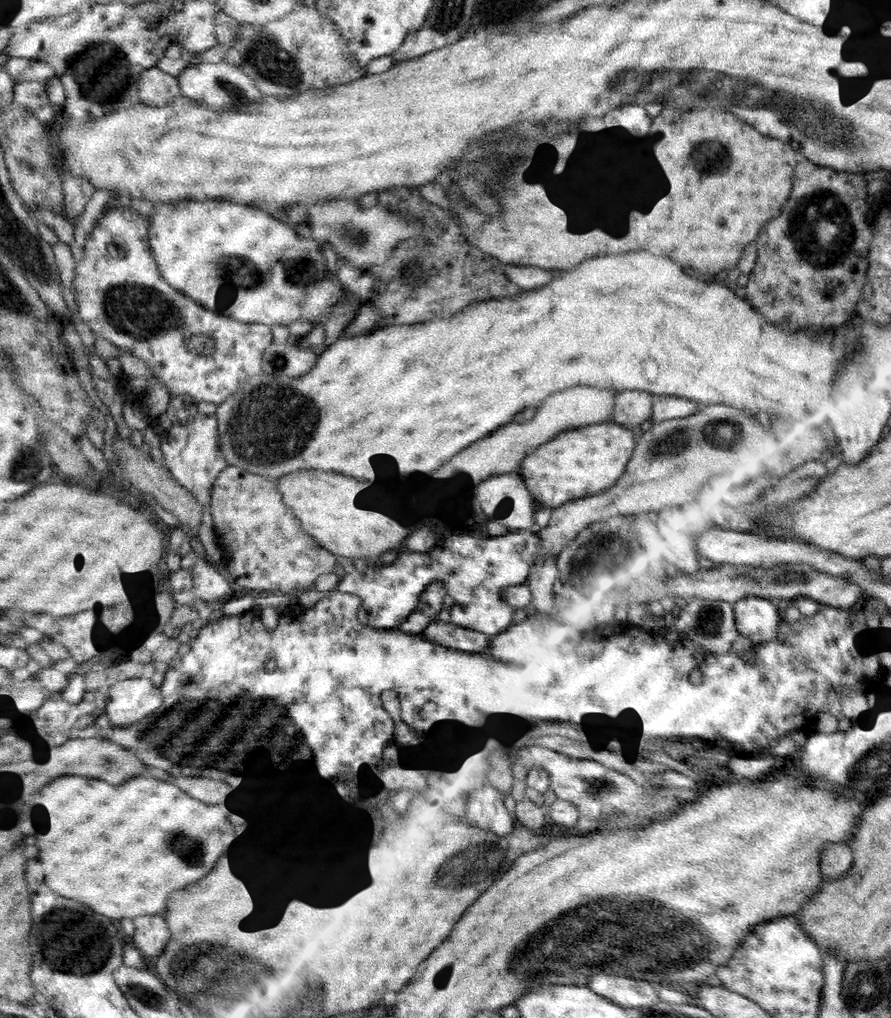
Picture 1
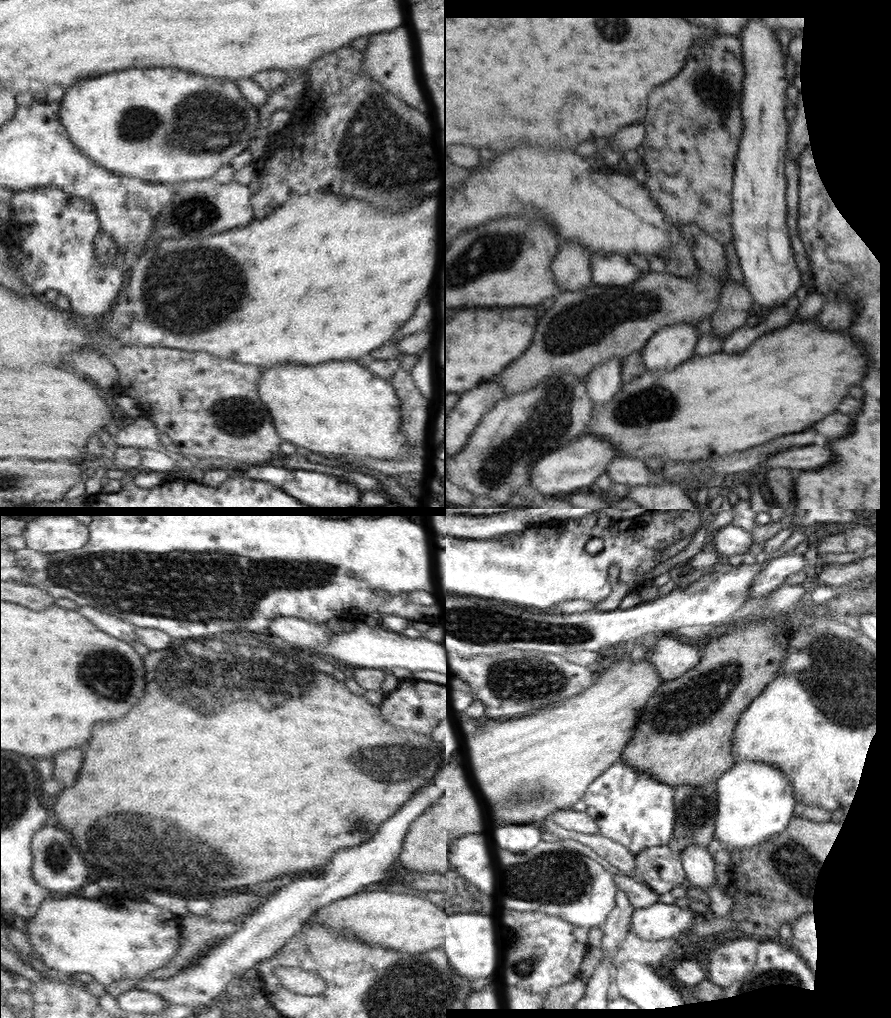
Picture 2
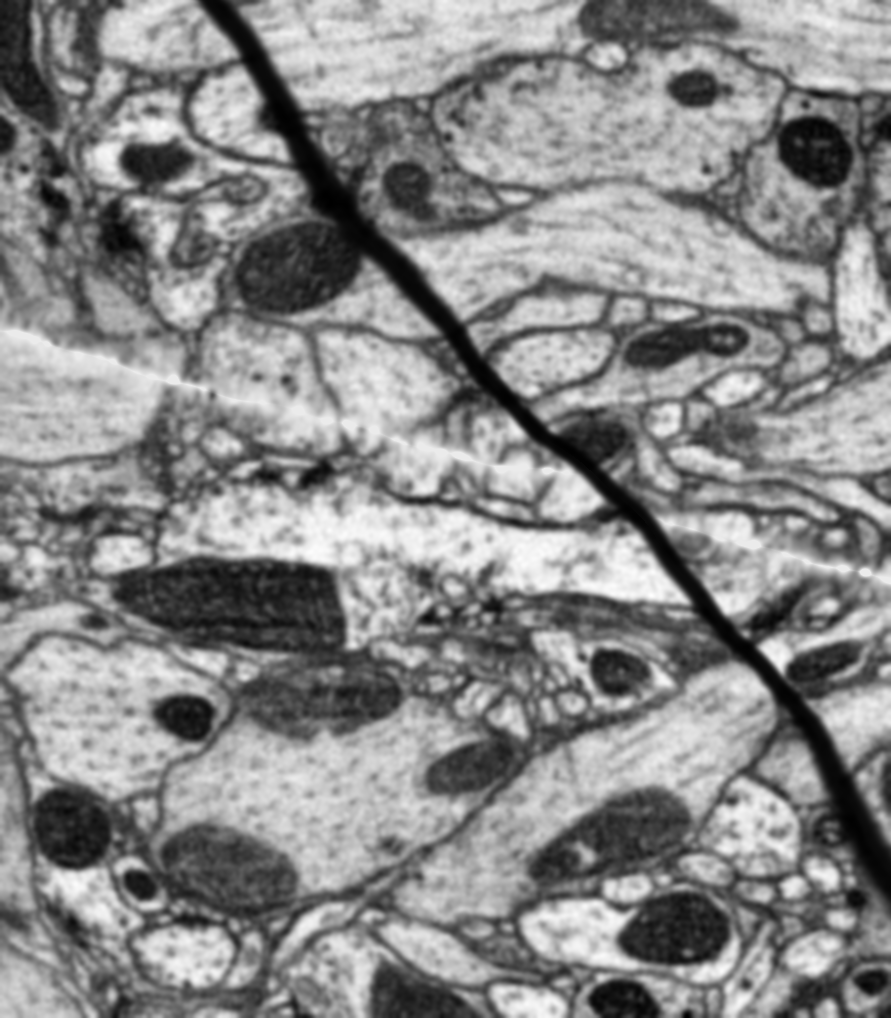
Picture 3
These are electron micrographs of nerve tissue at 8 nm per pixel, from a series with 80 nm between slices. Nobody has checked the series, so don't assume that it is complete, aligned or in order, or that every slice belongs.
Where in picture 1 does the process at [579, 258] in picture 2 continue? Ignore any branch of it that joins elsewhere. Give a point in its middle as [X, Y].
[631, 409]

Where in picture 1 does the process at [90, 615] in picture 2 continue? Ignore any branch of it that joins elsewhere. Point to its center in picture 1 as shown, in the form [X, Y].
[208, 790]

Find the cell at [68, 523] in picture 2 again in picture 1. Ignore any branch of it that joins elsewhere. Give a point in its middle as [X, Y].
[127, 701]

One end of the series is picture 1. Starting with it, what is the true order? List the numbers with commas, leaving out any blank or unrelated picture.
1, 3, 2

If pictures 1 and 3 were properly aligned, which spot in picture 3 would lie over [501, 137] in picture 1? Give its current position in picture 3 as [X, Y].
[489, 60]

